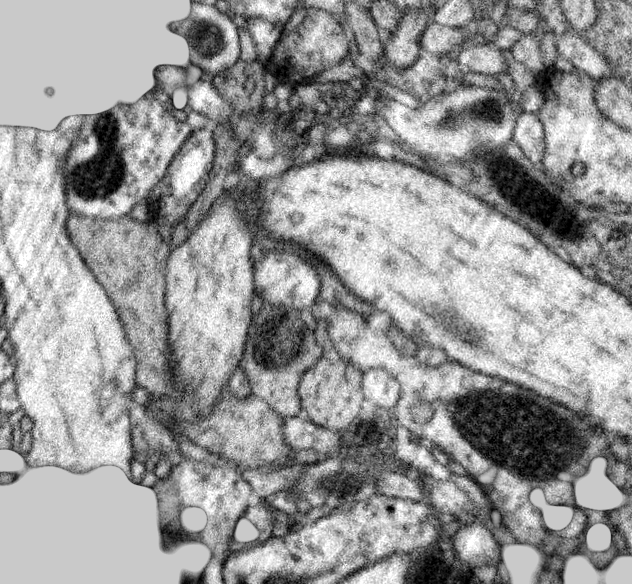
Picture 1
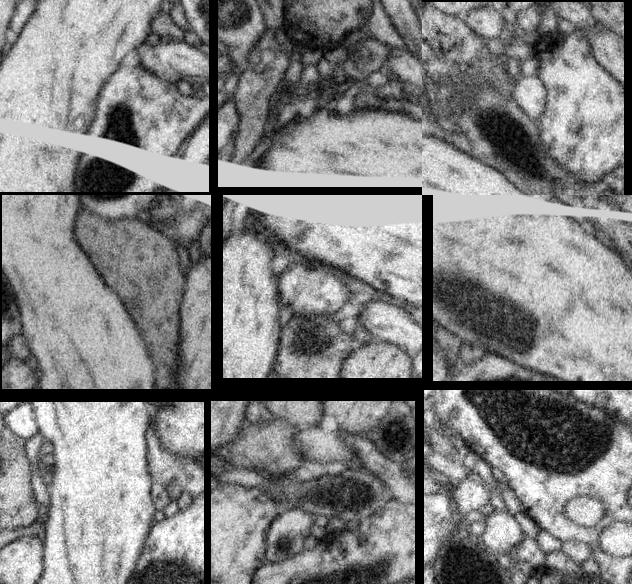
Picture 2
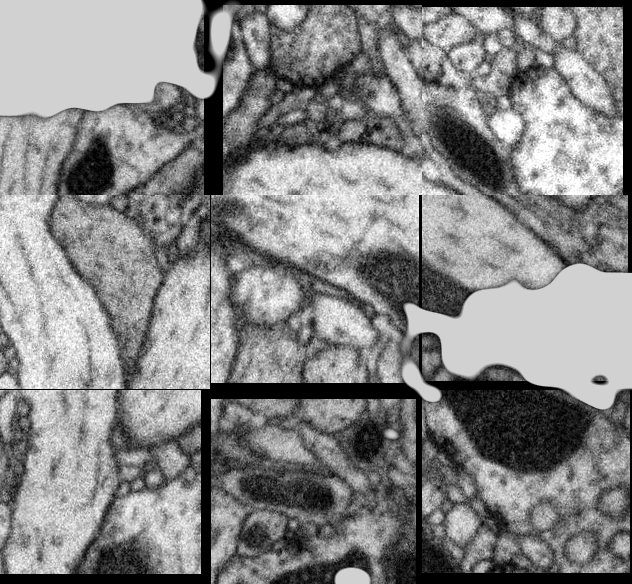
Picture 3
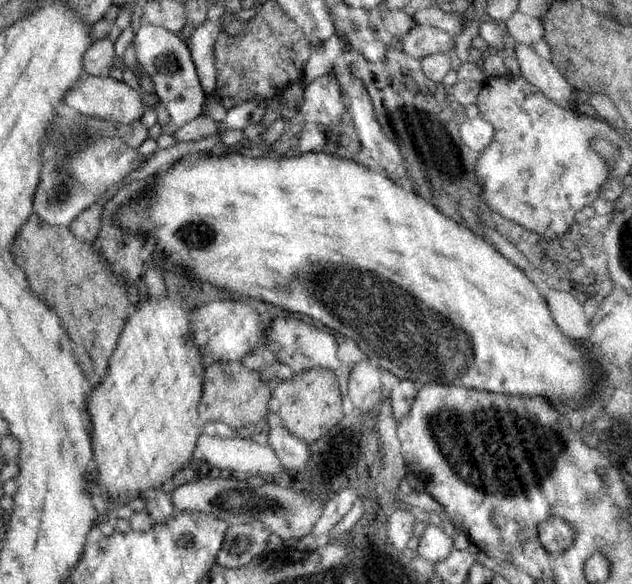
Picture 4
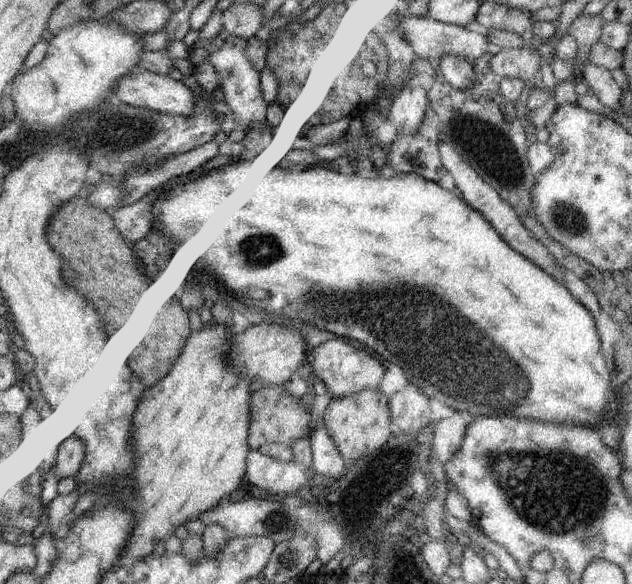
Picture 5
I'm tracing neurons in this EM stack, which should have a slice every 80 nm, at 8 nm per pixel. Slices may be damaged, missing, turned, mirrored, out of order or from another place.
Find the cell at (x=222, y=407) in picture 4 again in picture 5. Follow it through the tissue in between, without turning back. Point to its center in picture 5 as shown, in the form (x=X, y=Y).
(x=274, y=416)

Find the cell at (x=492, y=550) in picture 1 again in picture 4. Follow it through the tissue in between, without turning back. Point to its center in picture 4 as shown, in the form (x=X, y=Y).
(x=435, y=544)

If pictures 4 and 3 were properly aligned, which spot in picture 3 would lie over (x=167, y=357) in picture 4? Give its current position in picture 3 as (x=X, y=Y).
(x=196, y=332)

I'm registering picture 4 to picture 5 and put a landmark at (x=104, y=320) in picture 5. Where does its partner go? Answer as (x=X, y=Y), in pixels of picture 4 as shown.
(x=57, y=327)

